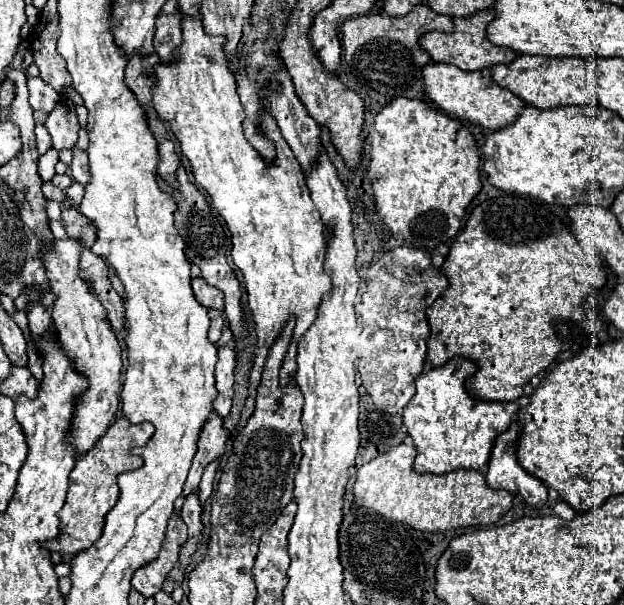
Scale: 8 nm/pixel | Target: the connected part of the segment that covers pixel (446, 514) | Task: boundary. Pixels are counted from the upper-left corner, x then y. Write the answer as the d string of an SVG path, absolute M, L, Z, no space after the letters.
M402 443L362 465L354 483L356 503L392 521L428 533L460 527L486 527L496 523L512 507L514 495L510 491L490 489L482 471L458 469L444 475L416 473L412 467L414 457L416 447Z

